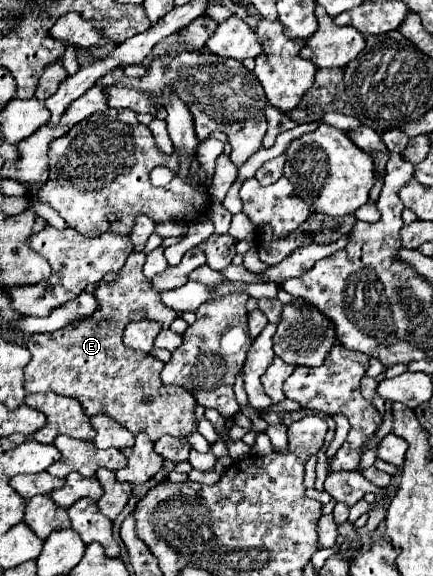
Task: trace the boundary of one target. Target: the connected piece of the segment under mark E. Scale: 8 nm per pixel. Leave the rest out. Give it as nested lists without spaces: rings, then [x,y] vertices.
[[[131,253],[119,271],[121,277],[115,283],[103,283],[95,289],[99,309],[79,325],[65,325],[53,333],[27,337],[27,349],[33,359],[25,367],[25,391],[53,391],[75,397],[87,415],[103,413],[135,435],[147,433],[151,441],[157,441],[161,435],[189,437],[197,431],[195,397],[183,387],[163,385],[159,379],[163,363],[153,355],[121,345],[121,333],[129,323],[129,313],[145,311],[149,319],[159,321],[163,329],[168,329],[177,317],[175,311],[159,303],[159,291],[155,291],[143,275],[143,263],[145,253]]]

